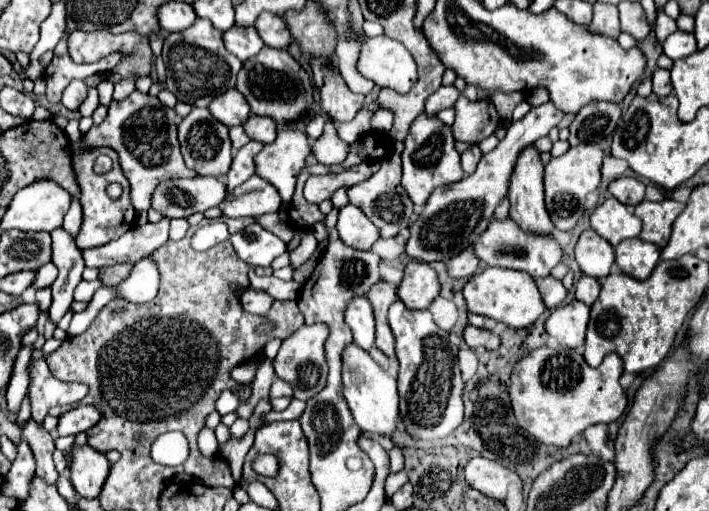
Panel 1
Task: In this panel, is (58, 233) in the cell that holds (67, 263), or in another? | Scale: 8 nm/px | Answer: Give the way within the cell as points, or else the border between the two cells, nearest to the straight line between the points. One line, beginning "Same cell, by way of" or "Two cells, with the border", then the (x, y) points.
Same cell, by way of (63, 248)

